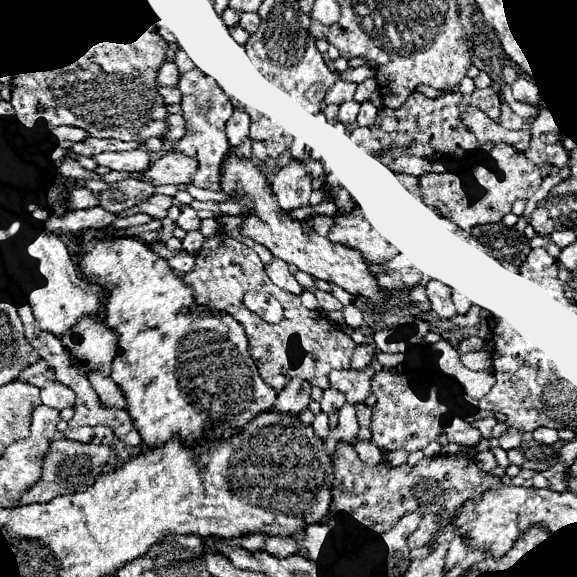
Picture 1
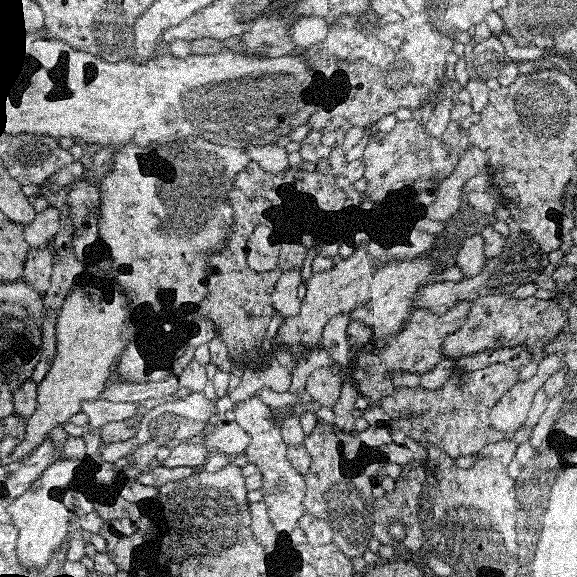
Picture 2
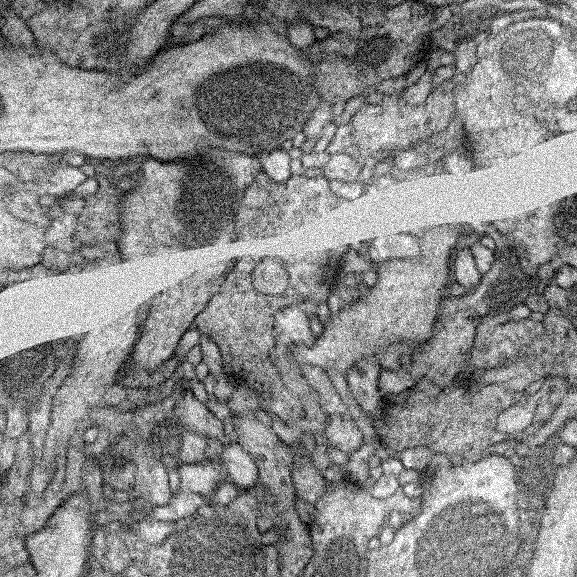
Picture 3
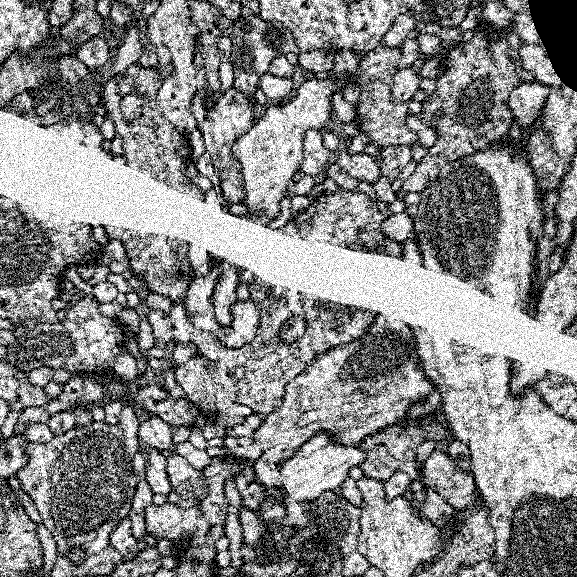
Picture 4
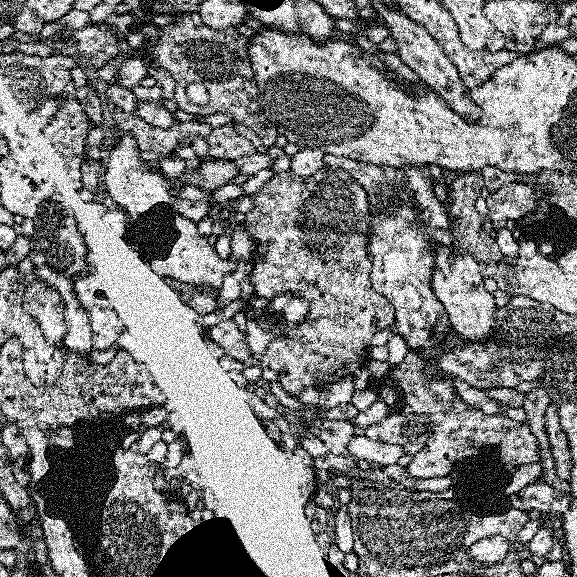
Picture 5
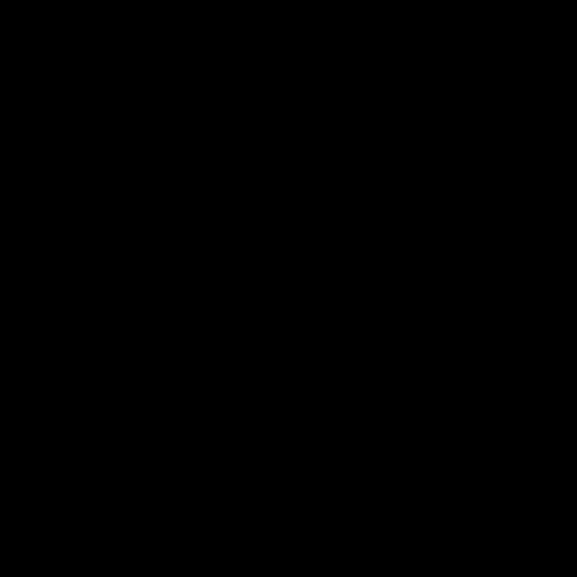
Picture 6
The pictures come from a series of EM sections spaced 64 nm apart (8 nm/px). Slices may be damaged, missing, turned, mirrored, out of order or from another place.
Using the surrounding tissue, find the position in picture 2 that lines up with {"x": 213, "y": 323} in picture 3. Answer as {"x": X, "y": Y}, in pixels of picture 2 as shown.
{"x": 217, "y": 313}

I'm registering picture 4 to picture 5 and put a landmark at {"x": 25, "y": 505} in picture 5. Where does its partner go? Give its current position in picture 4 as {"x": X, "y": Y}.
{"x": 32, "y": 73}

